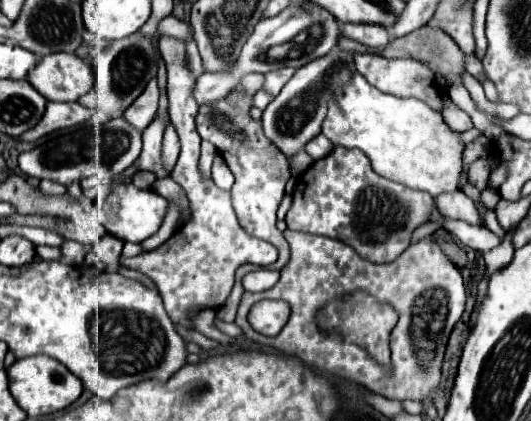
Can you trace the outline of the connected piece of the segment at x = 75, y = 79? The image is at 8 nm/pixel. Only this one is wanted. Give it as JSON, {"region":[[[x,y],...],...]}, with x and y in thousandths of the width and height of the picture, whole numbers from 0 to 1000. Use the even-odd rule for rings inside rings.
{"region":[[[100,126],[55,173],[55,197],[89,240],[145,240],[175,207],[175,164],[141,126]]]}

